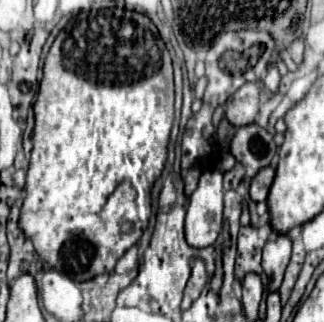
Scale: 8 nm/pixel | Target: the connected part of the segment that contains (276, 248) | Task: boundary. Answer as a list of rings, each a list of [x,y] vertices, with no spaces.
[[[272,234],[264,246],[264,256],[262,256],[262,268],[270,278],[270,290],[278,290],[282,284],[284,270],[290,262],[290,252],[292,252],[292,242],[288,234]]]

